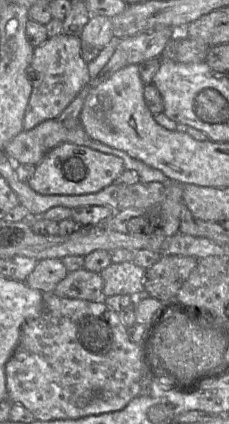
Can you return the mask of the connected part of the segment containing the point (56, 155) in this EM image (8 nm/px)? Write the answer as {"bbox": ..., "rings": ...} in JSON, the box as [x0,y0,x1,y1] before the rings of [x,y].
{"bbox":[28,142,125,195],"rings":[[[70,142],[51,149],[36,165],[28,185],[43,195],[80,195],[96,193],[107,186],[125,170],[123,160],[84,145]]]}

